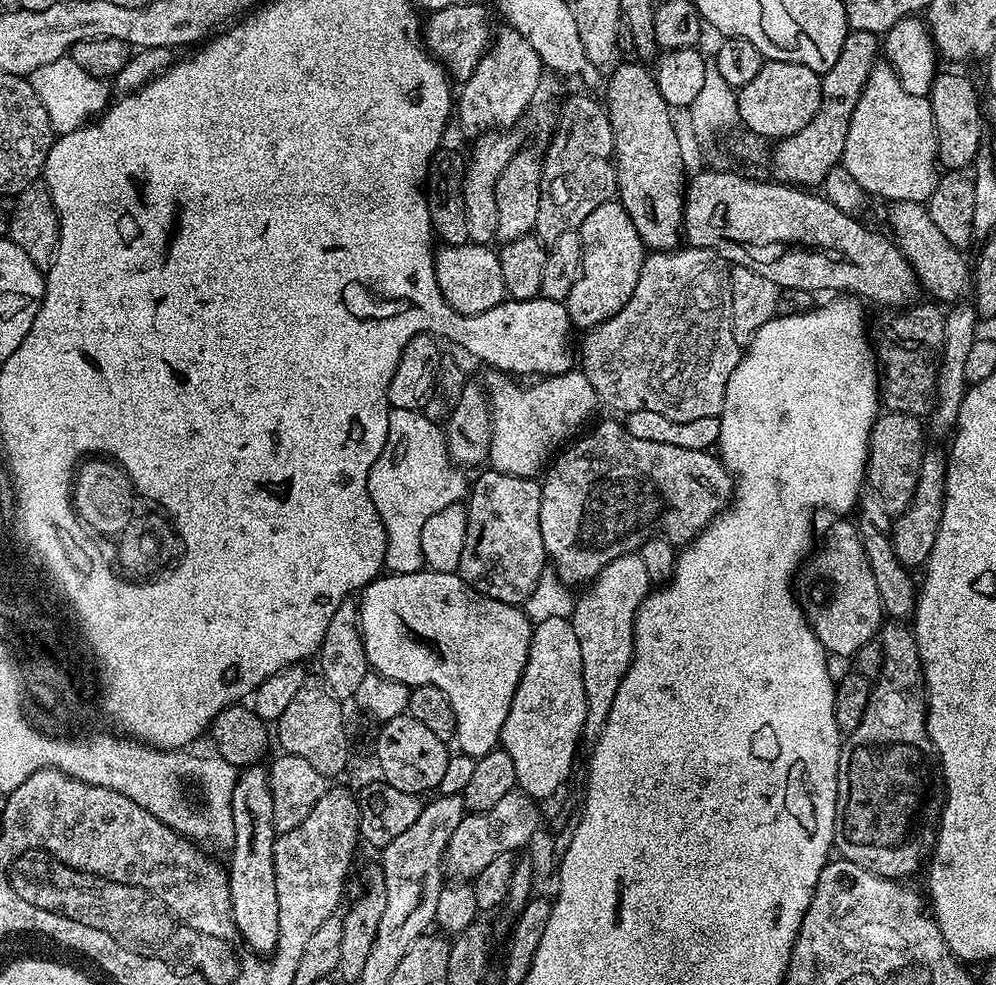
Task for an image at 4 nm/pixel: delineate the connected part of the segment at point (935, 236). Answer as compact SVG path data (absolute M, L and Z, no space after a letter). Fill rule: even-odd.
M893 200L887 205L887 208L888 224L892 227L891 235L914 268L923 291L928 291L933 296L931 299L936 302L941 302L940 300L959 301L970 288L970 264L969 261L968 264L964 261L965 253L955 248L942 235L942 230L934 226L927 207L923 203Z

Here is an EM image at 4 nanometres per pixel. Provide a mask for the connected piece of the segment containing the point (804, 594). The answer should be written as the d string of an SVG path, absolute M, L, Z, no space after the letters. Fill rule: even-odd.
M840 518L828 532L824 545L817 547L805 559L795 581L794 588L798 593L801 608L808 617L808 625L814 630L818 642L824 647L825 653L836 656L855 657L862 646L873 643L885 623L884 604L880 601L878 586L874 583L874 573L870 571L870 558L866 558L866 546L860 537L859 527L851 524L848 518Z

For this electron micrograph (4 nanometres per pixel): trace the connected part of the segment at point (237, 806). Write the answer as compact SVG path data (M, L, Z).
M264 766L245 768L236 777L234 798L232 799L232 868L227 869L228 885L230 886L230 902L232 903L232 917L236 929L240 932L241 941L256 954L271 954L276 950L278 938L278 894L276 893L276 879L274 878L274 862L272 851L277 838L274 818L274 798L270 794L268 785L268 769Z

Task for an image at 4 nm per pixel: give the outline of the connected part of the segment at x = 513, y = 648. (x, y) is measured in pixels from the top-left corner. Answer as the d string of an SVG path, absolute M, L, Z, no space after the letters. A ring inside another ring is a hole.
M421 570L414 574L381 574L375 580L371 580L362 589L358 596L358 607L360 609L360 633L362 634L362 646L366 650L366 658L371 671L379 676L385 676L387 680L402 682L409 689L418 686L438 686L446 698L450 698L450 710L454 710L456 719L456 734L454 744L457 744L463 755L479 758L492 751L500 742L500 730L506 720L506 714L510 708L510 702L514 696L514 690L522 676L522 670L526 664L530 642L532 641L533 621L529 620L528 613L523 607L506 602L498 602L494 598L484 596L476 592L461 576L455 572L429 572Z

